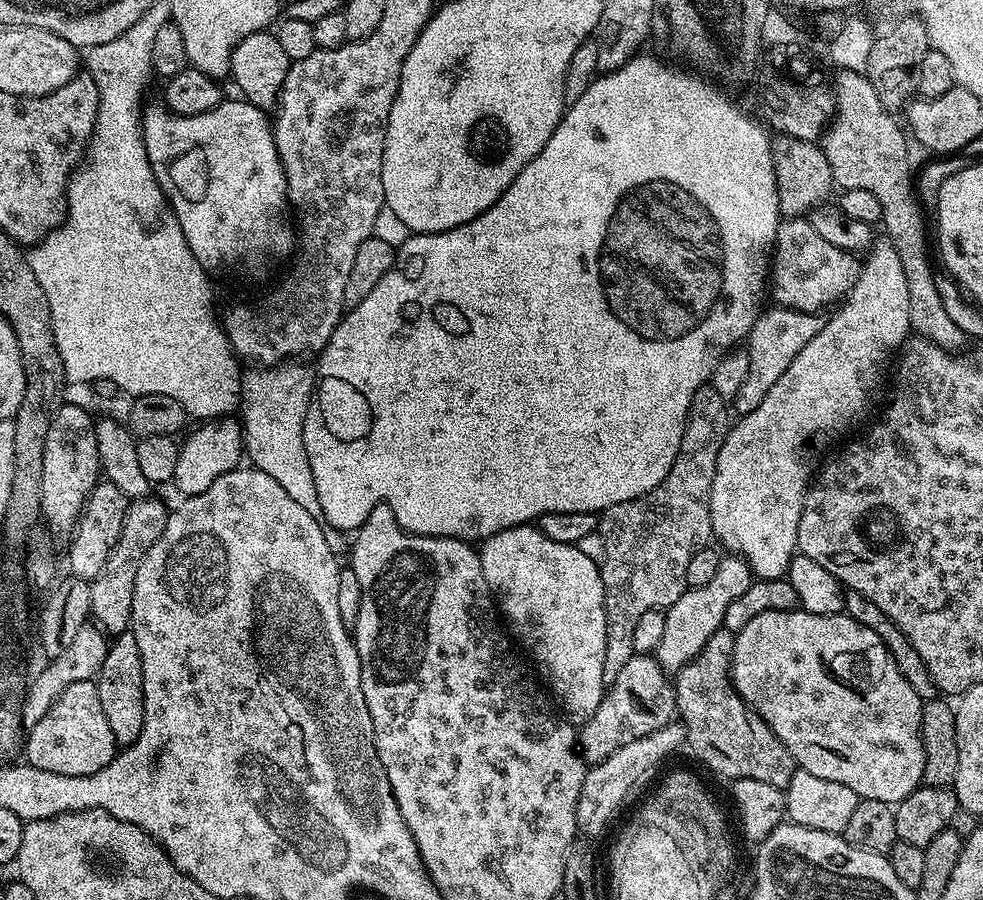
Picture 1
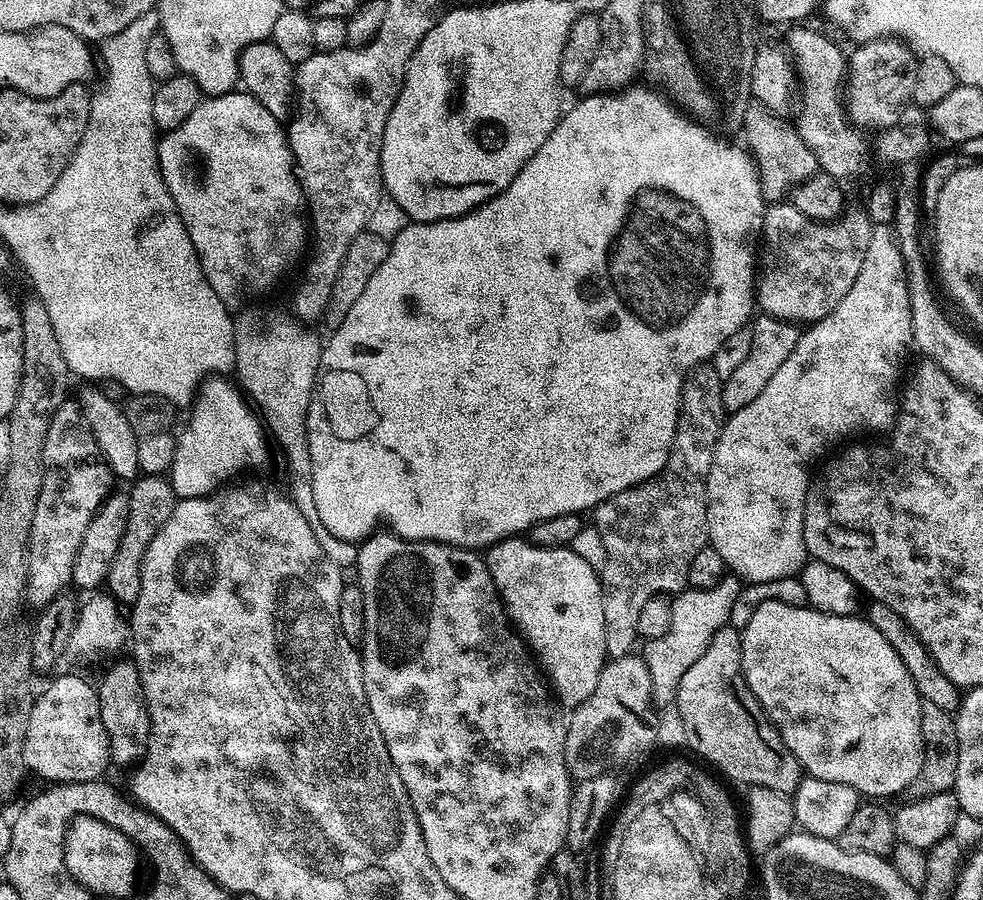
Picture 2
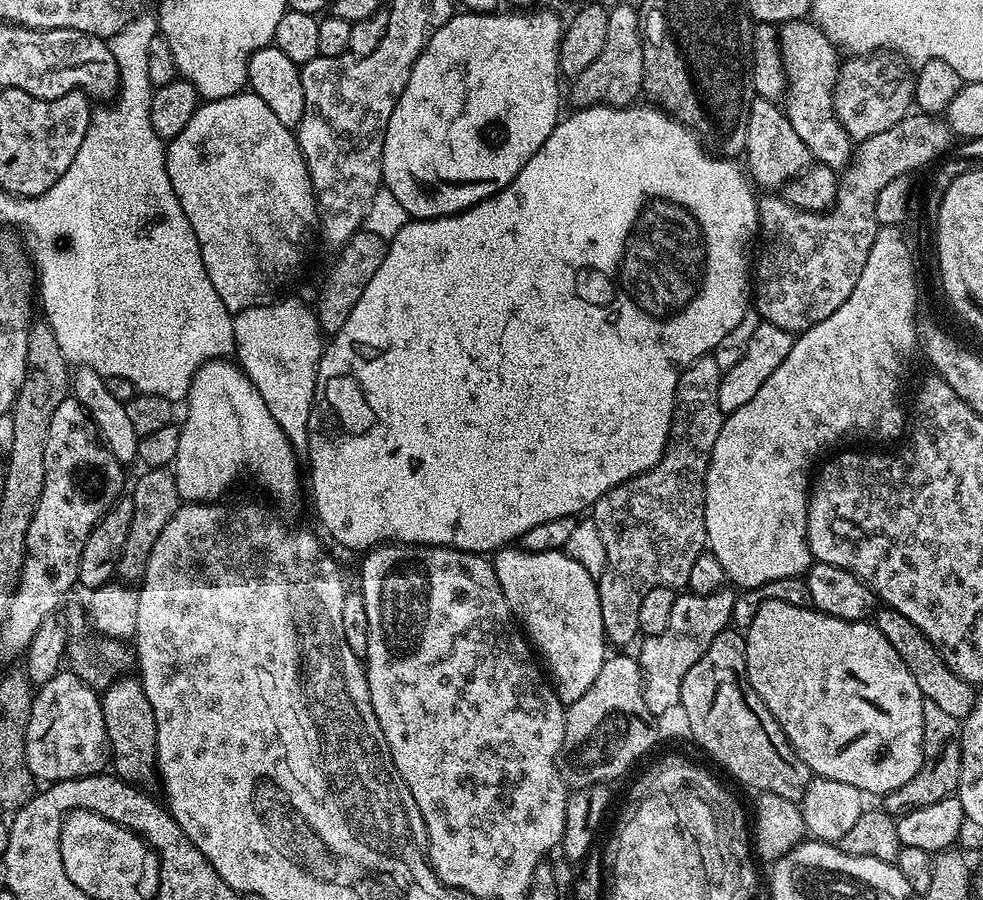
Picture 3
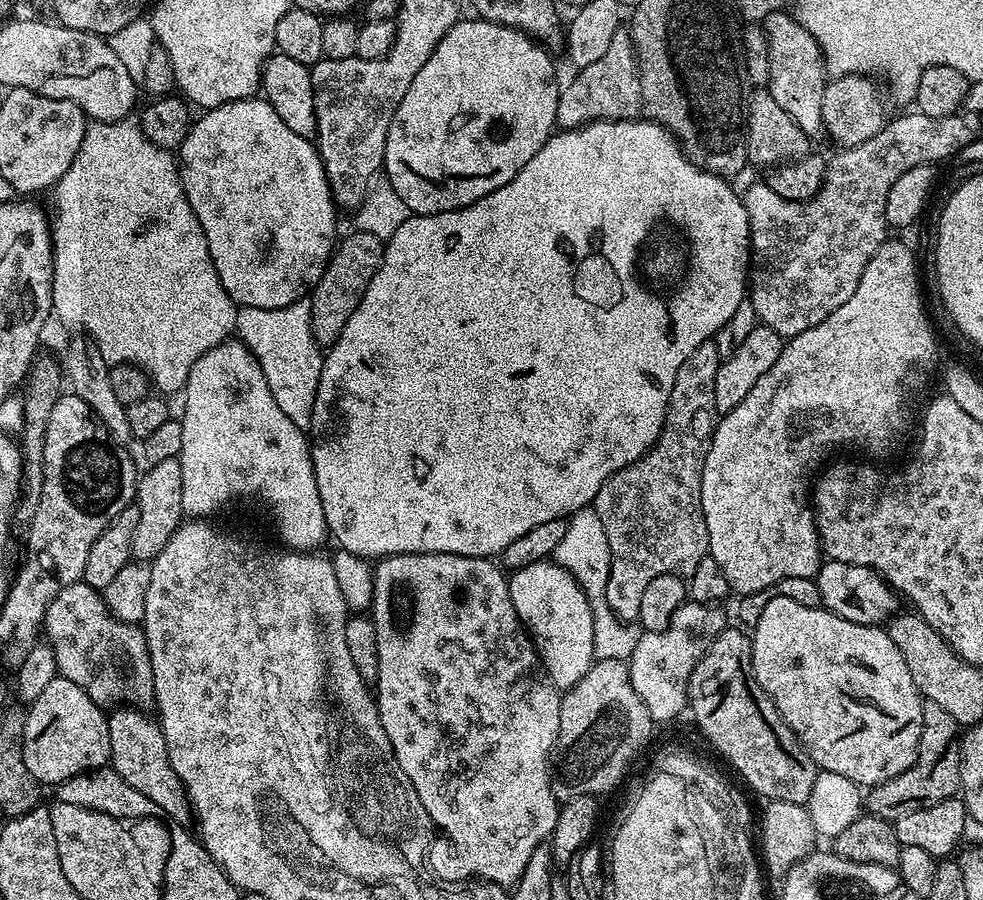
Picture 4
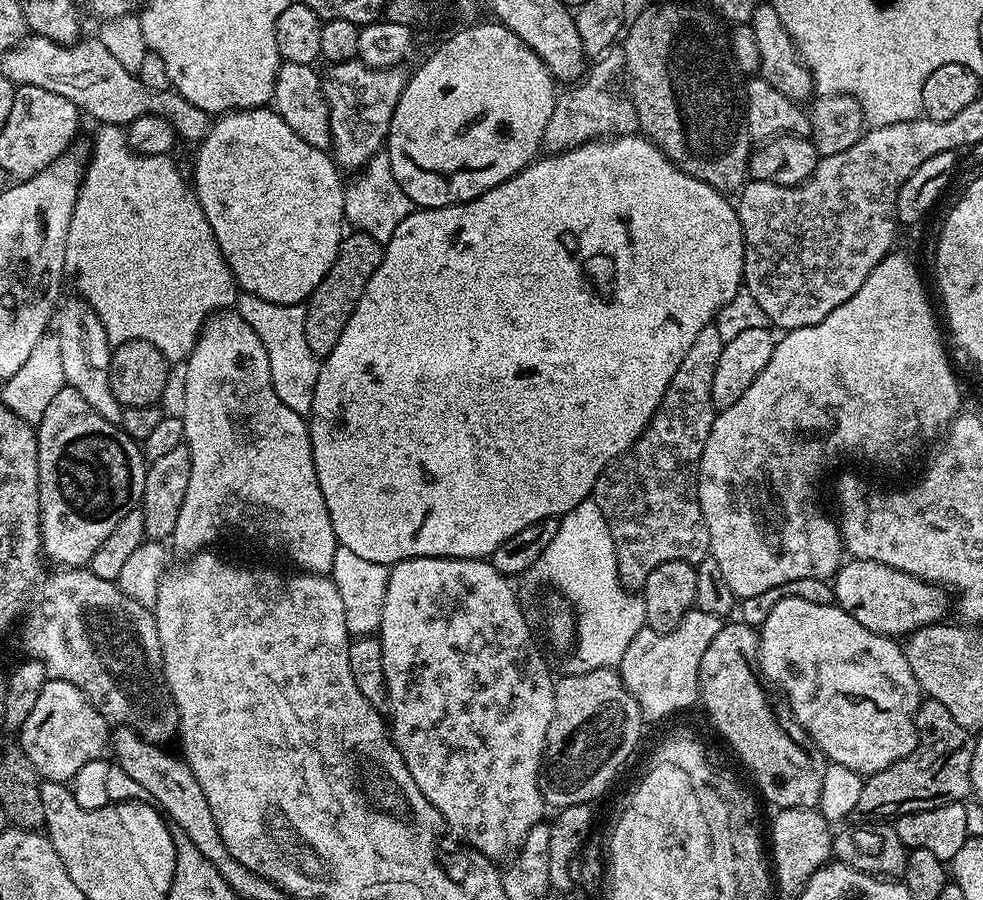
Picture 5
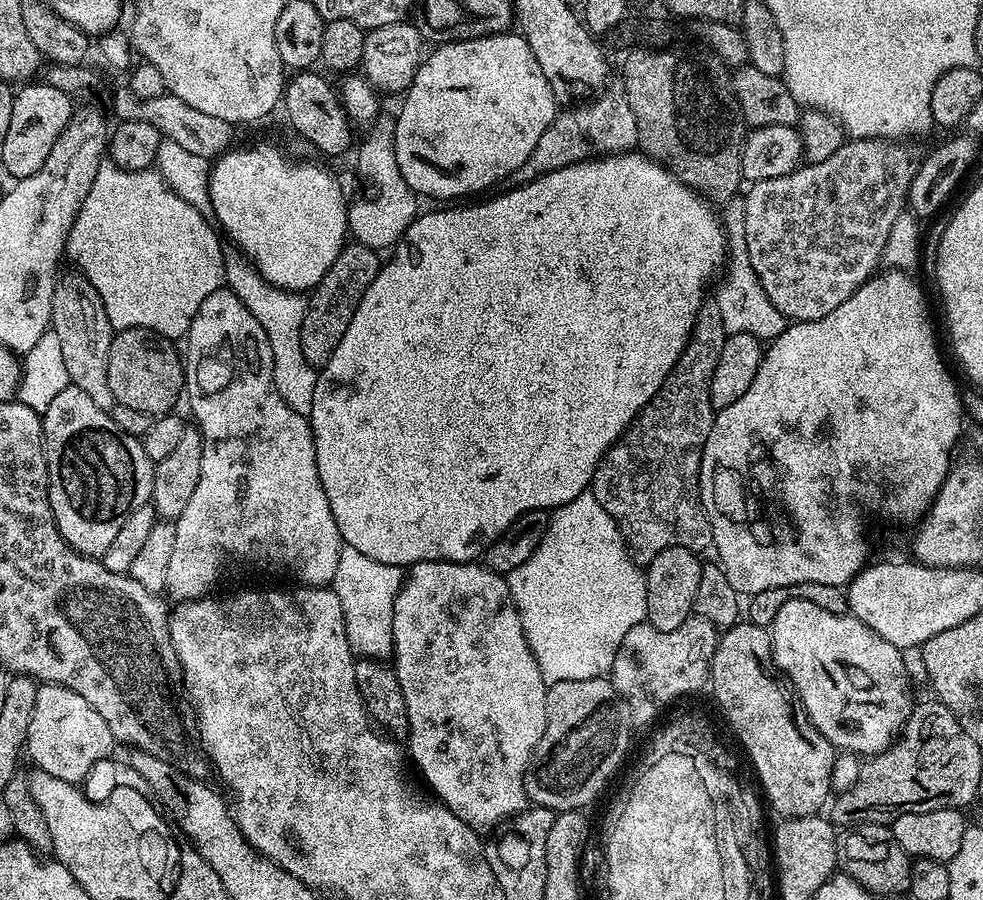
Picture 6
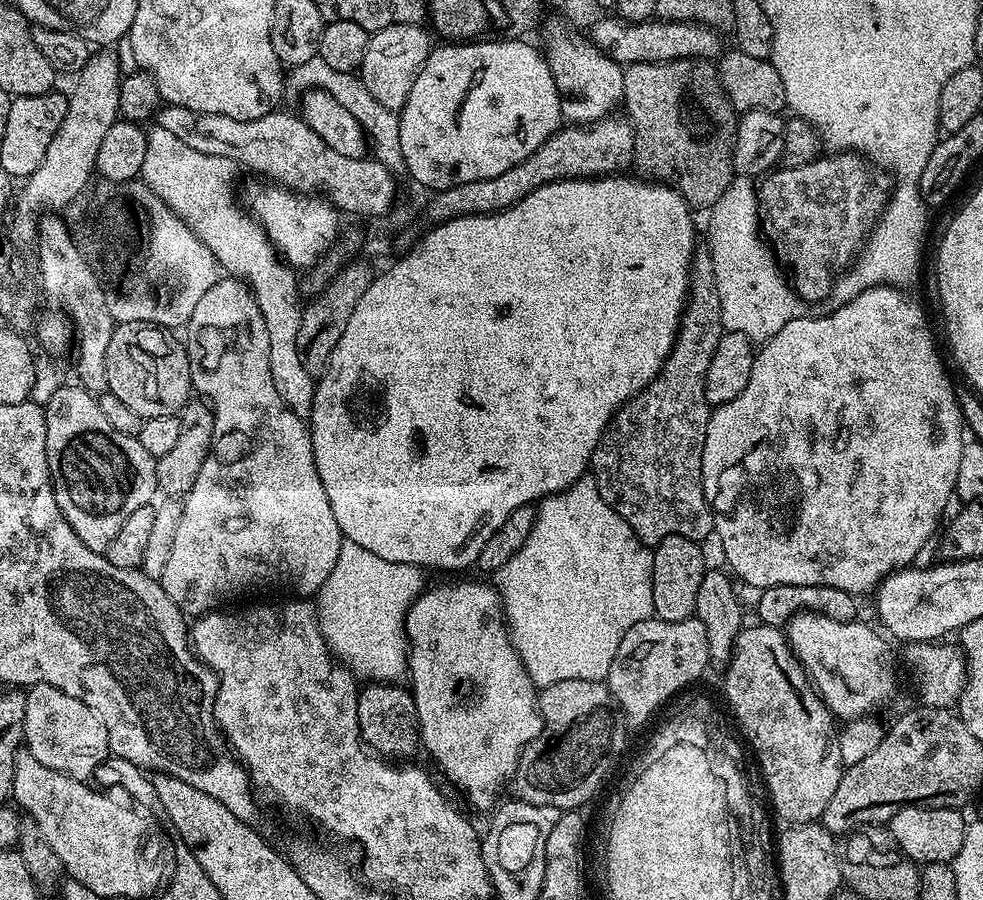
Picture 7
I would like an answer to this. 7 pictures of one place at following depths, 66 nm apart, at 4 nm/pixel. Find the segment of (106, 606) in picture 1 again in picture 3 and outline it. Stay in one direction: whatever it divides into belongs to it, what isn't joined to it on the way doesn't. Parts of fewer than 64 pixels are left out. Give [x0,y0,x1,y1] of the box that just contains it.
[116,467,182,582]

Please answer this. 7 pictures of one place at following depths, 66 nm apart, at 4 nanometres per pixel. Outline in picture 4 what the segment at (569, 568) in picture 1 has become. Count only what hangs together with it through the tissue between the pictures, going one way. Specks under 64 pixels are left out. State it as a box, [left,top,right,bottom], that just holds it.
[508,559,597,689]

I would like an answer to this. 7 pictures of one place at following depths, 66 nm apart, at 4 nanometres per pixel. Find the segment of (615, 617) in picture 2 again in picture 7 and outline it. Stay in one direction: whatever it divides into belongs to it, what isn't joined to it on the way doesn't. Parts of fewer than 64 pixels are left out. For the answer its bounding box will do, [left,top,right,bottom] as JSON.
[590,250,725,545]

